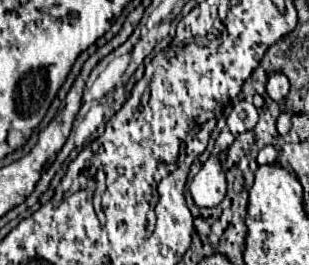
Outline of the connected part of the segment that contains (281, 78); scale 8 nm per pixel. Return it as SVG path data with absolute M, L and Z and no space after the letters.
M281 70L271 72L271 74L267 76L265 90L267 90L267 94L269 94L275 102L283 100L283 98L287 96L287 92L289 92L289 82L287 82L287 76L285 76Z

